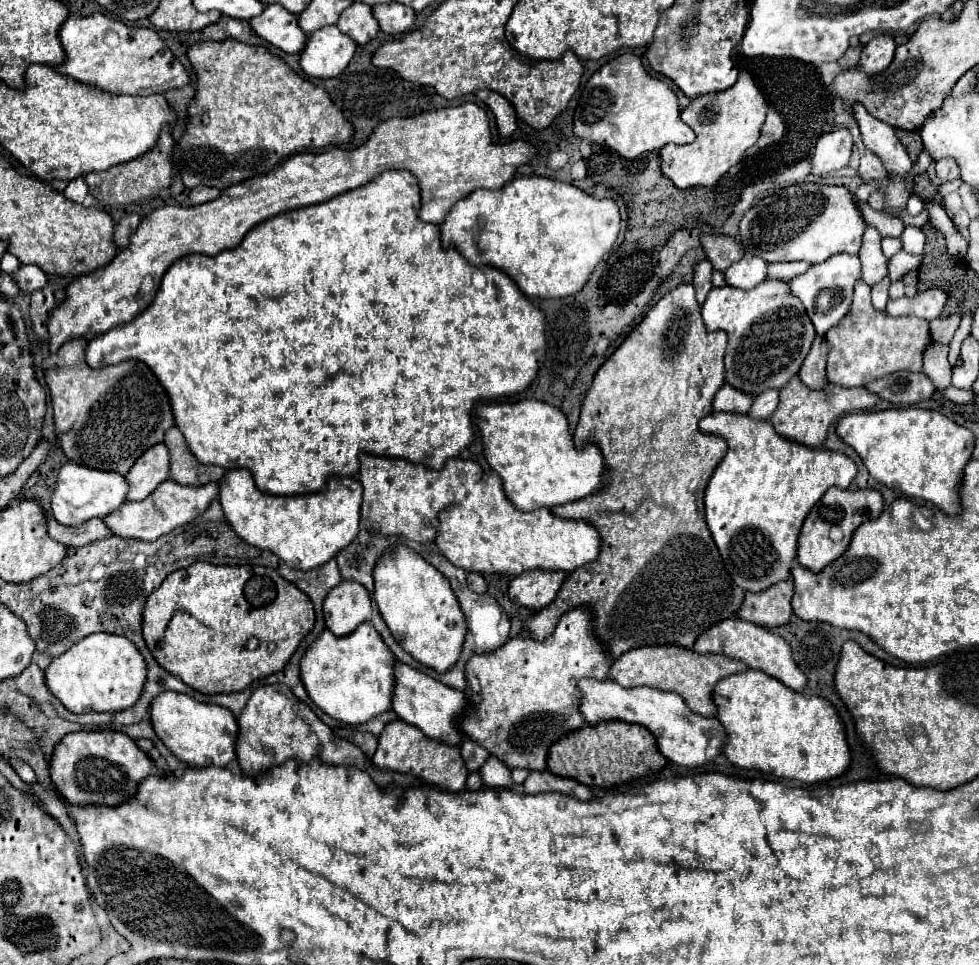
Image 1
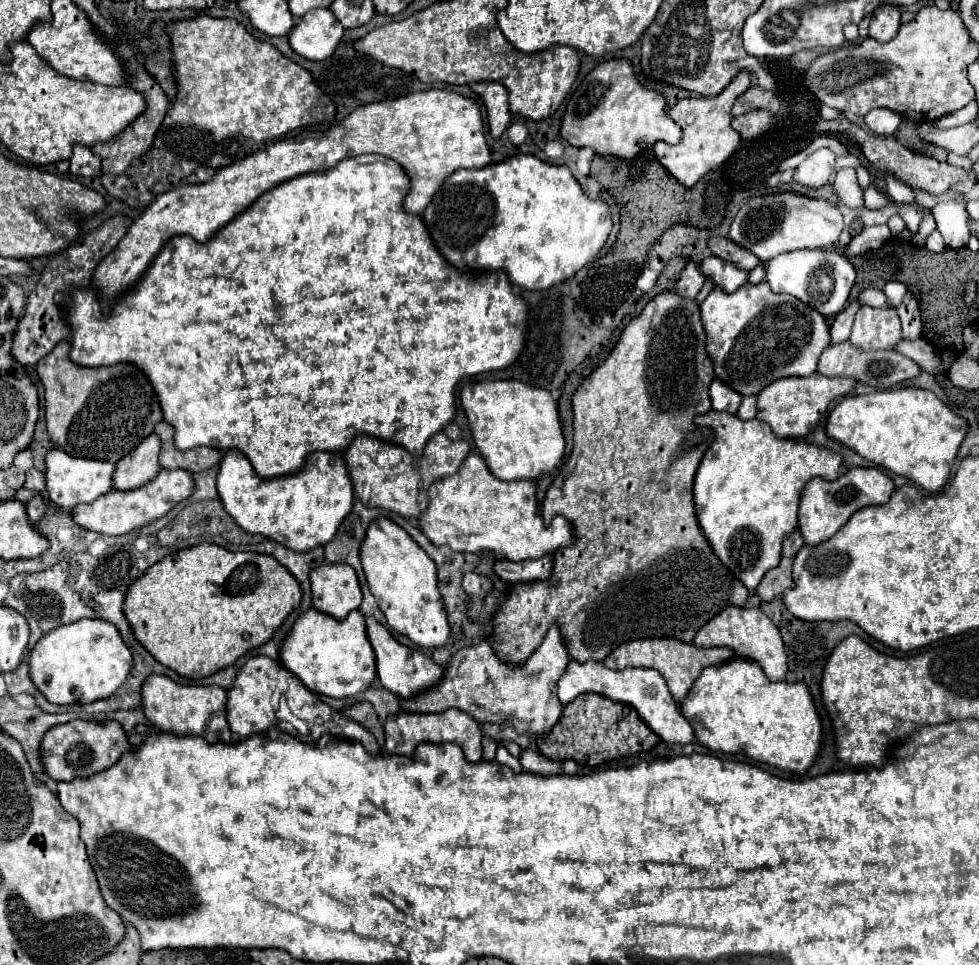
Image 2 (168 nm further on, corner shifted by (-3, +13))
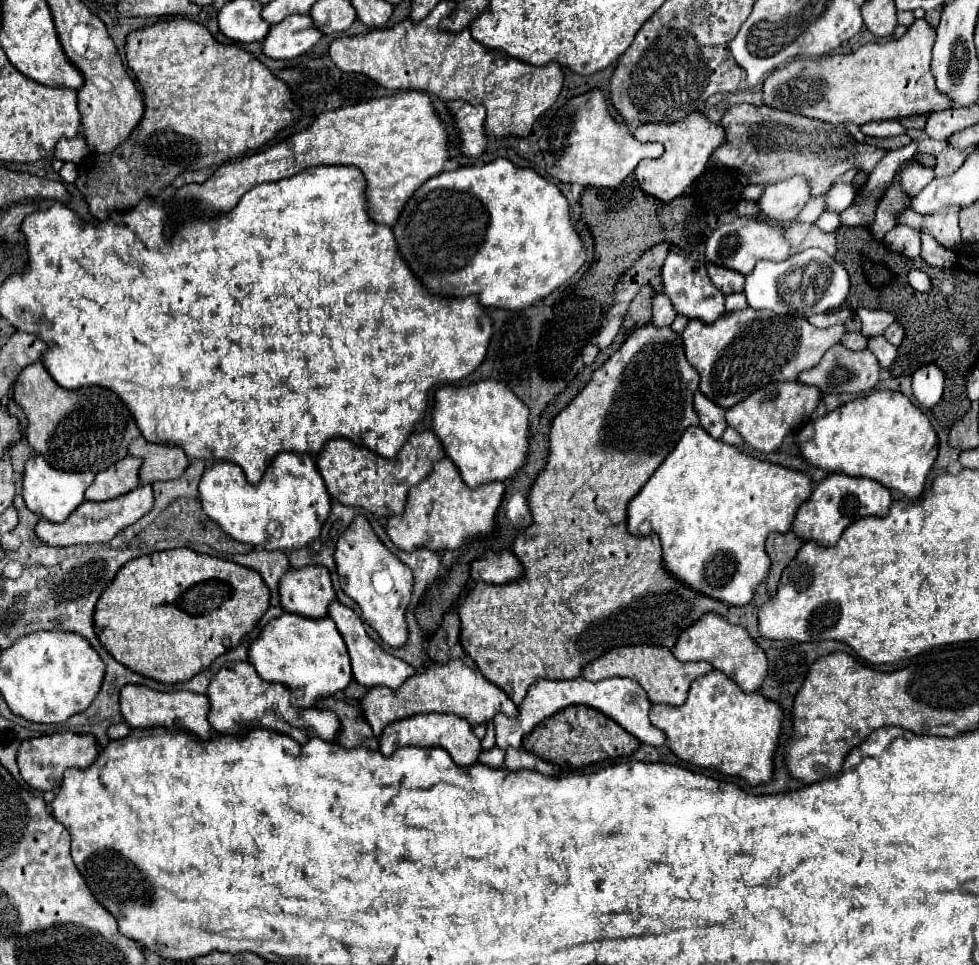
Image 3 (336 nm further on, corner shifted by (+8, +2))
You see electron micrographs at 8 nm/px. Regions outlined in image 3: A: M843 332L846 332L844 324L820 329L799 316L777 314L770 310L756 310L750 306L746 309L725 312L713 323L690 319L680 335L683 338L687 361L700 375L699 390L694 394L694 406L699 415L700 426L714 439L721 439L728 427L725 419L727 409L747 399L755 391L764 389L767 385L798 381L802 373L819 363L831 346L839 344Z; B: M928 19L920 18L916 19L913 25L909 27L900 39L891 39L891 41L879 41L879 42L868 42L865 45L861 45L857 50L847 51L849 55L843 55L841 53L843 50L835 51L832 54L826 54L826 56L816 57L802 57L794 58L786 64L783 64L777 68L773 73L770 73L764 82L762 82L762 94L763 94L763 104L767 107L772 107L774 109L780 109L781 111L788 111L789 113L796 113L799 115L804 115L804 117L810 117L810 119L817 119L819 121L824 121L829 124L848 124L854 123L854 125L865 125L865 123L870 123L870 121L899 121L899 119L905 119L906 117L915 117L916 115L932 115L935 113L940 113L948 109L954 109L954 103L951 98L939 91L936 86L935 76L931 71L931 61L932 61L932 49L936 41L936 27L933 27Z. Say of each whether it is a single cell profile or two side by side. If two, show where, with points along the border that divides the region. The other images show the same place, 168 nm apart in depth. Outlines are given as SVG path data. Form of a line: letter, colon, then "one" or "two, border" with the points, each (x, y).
A: two, border (699, 390), (712, 400), (725, 410)
B: one

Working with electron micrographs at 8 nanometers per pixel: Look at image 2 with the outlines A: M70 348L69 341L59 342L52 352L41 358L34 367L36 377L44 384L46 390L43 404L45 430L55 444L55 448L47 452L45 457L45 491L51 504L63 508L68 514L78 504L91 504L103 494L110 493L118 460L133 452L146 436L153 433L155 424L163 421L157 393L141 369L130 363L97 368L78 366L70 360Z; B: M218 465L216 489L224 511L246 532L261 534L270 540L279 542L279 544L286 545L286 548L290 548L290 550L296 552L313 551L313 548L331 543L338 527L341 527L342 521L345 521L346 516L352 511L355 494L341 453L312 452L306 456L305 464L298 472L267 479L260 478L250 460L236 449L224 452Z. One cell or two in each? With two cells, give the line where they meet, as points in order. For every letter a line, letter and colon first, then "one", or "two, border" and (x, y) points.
A: two, border (55, 447), (59, 446), (69, 455), (76, 457), (106, 459), (115, 463)
B: one

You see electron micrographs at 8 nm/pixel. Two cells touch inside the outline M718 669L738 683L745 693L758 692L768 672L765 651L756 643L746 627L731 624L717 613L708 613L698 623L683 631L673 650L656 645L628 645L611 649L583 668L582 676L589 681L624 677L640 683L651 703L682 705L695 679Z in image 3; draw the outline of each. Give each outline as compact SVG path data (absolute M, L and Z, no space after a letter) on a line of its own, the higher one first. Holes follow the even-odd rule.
M717 613L706 614L698 623L683 631L672 652L679 661L708 661L714 669L725 673L738 683L745 693L758 692L768 672L767 654L753 640L746 627L731 624L727 618Z
M628 645L611 649L608 653L592 661L583 668L582 676L589 681L601 681L611 677L624 677L640 683L651 703L682 705L686 701L691 683L695 679L713 671L708 661L684 662L675 658L671 649L656 645Z

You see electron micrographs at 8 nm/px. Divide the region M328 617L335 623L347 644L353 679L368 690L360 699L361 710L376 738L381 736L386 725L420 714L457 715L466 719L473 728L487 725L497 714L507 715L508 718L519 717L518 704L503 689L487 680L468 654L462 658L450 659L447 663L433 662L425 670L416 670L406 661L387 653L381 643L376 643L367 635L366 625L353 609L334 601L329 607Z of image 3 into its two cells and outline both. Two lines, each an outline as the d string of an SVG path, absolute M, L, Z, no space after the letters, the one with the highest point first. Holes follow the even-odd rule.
M334 601L329 607L329 618L335 623L339 633L342 635L348 647L349 658L352 663L353 679L363 687L374 689L375 687L385 686L389 689L398 689L400 685L418 672L415 667L390 655L385 651L381 643L367 635L366 625L353 609L342 605L339 601Z
M468 654L462 658L450 659L447 663L433 662L429 668L418 670L411 678L407 678L398 689L385 686L368 689L360 702L365 720L376 738L381 736L386 725L420 714L457 715L466 719L473 728L487 725L497 714L507 715L508 718L519 717L518 704L514 703L503 689L487 680Z

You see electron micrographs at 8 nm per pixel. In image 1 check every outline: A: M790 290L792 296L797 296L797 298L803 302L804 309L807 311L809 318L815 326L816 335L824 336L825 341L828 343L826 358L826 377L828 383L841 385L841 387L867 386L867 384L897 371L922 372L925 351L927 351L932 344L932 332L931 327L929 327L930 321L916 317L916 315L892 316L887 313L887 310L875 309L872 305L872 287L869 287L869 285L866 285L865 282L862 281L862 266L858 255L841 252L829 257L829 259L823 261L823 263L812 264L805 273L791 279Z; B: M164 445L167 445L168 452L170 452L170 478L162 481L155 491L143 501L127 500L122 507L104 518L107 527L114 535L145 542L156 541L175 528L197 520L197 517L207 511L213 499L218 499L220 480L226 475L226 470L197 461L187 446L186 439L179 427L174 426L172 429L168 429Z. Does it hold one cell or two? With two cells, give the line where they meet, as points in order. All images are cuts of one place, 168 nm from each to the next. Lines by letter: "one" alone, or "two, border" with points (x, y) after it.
A: two, border (861, 280), (853, 287), (851, 302), (847, 311), (824, 335)
B: two, border (169, 478), (183, 485), (199, 485), (214, 480), (219, 481)

